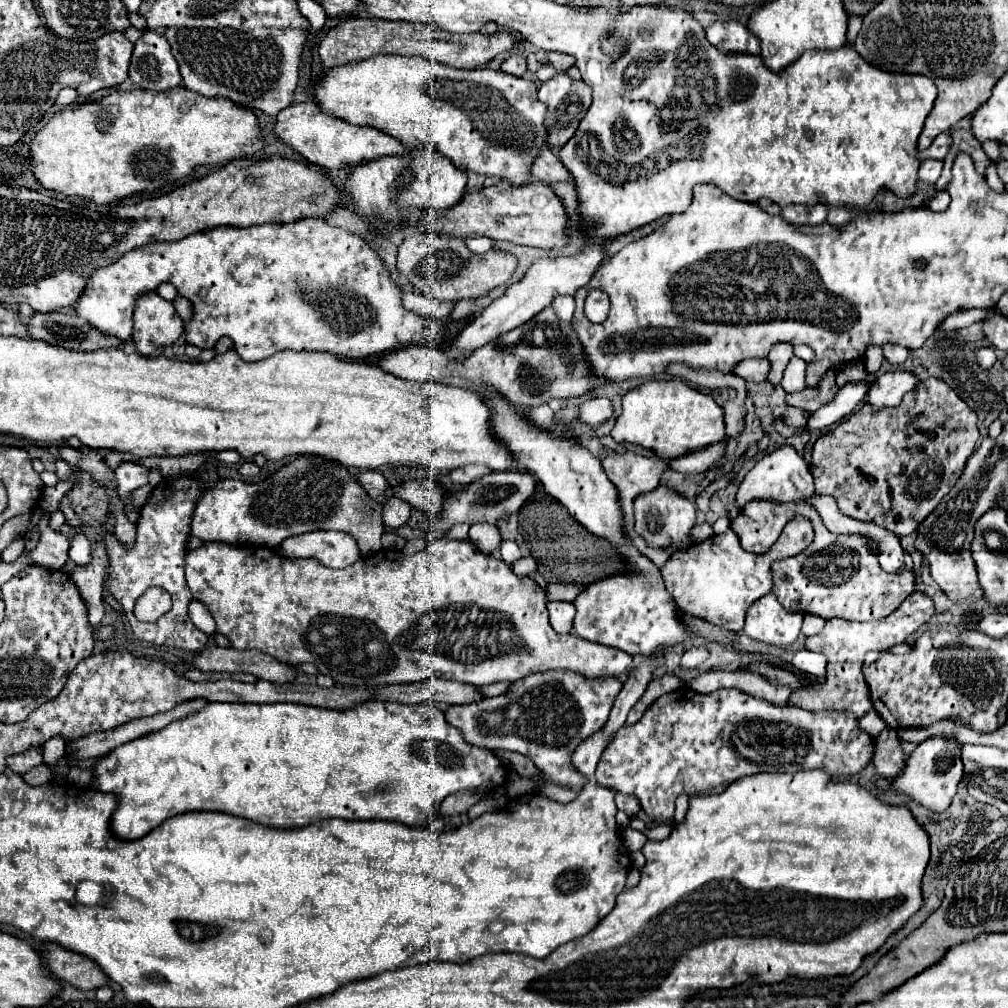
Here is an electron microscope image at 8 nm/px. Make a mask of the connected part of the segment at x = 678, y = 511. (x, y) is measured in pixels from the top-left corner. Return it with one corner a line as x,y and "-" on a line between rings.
658,485
656,489
642,493
634,499
634,519
636,519
636,533
644,537
650,547
668,547
676,545
678,551
692,545
688,541
690,527
696,525
696,507
686,499
686,495
670,489
666,485

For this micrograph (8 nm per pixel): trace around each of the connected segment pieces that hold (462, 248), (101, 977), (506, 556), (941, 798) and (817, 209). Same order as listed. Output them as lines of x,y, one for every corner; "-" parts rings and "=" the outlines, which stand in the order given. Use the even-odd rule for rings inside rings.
408,233
398,247
398,271
404,273
410,285
426,297
442,301
478,299
490,289
508,283
516,269
516,257
504,251
488,251
484,255
472,253
462,239
444,239
430,233
=
46,943
46,965
60,981
78,989
98,989
110,981
92,959
58,943
=
502,541
500,543
500,553
502,553
502,559
510,565
514,561
518,561
522,557
520,553
520,547
514,543
514,541
=
934,735
922,741
912,751
912,755
906,759
904,771
894,779
892,789
914,797
918,803
922,803
930,811
942,813
948,809
952,797
956,795
956,787
962,781
962,775
964,775
964,767
960,761
960,743
944,735
=
812,205
808,209
810,209
810,215
808,215
810,223
808,225
822,225
826,221
826,213
828,213
826,205

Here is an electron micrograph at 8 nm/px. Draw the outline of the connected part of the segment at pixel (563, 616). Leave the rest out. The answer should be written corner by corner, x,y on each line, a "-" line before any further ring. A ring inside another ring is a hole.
550,601
548,603
550,613
550,625
556,633
570,633
572,631
572,619
574,619
574,605
566,601

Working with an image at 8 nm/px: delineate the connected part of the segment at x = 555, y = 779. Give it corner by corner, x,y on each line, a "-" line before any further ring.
552,669
552,671
544,671
544,673
536,673
530,675
528,681
532,683
528,687
528,693
522,695
512,695
512,693
504,693
498,697
488,697
482,699
478,703
470,703
470,705
452,705
446,709
446,721
460,729
464,735
464,741
468,741
470,745
476,747
484,747
484,749
508,749
508,751
518,751
520,755
530,757
536,767
556,785
562,787
582,787
586,783
586,777
582,777
576,769
572,769
570,765
570,755
572,751
586,741
592,735
592,729
600,731
610,715
614,701
622,689
618,677
596,677
596,679
588,679
582,677
574,671
564,671
564,669

